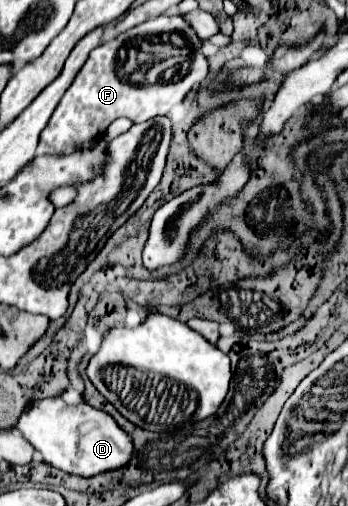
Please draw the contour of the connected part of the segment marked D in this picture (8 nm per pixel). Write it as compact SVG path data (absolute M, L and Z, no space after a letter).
M60 396L50 400L34 400L30 410L20 416L16 428L30 444L34 444L46 464L82 478L124 468L136 454L132 436L118 428L118 422L108 412L86 402L70 406Z

